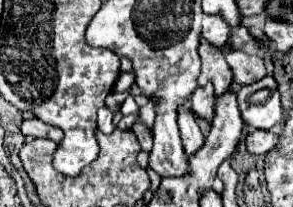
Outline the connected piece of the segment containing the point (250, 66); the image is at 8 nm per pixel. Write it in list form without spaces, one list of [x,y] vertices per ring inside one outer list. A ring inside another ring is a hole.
[[[223,52],[227,64],[235,74],[235,84],[253,84],[267,76],[267,66],[261,56],[249,56],[243,52]]]

